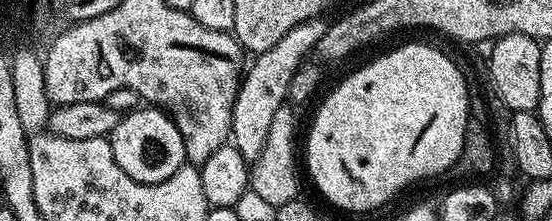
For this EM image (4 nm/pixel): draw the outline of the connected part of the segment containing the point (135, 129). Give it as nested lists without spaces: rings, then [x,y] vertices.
[[[139,106],[125,113],[108,136],[120,170],[136,178],[136,182],[159,184],[172,178],[172,174],[187,163],[181,127],[174,125],[162,112],[165,111],[158,106]]]

